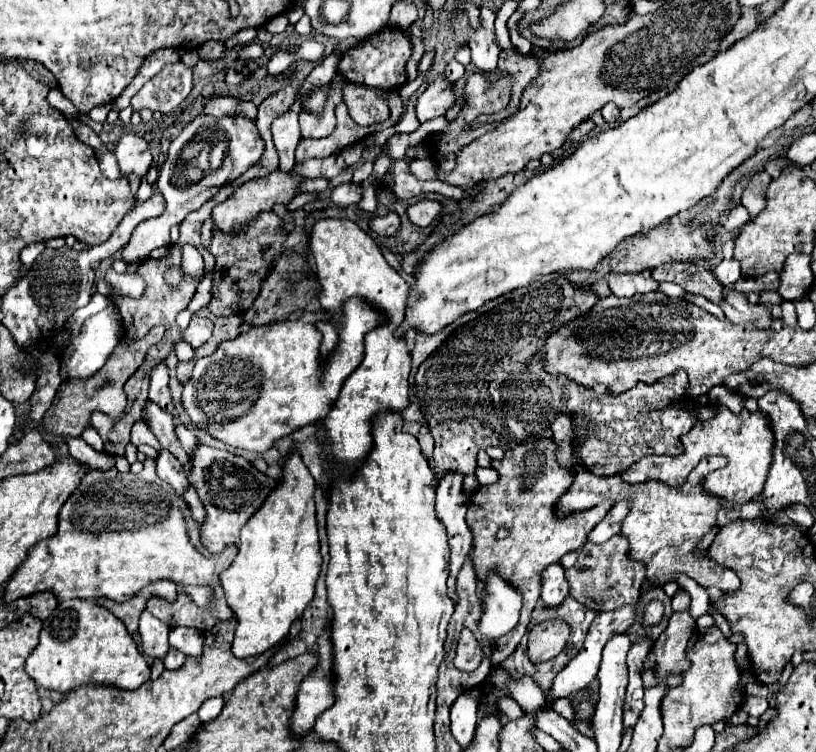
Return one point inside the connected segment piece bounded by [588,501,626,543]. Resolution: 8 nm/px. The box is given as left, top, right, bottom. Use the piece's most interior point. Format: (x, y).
(611, 523)

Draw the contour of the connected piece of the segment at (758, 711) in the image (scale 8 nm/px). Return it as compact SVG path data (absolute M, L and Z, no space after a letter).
M746 697L742 709L750 715L750 717L760 717L766 709L768 709L768 701L760 699L760 697Z

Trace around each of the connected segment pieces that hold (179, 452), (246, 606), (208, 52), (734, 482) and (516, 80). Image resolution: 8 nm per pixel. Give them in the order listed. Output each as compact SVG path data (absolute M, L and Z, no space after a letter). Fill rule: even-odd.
M148 401L146 403L144 421L150 427L150 431L156 435L156 439L160 441L160 445L164 449L168 449L174 457L178 457L178 461L184 465L184 469L188 469L190 455L182 449L180 441L176 439L176 433L174 433L174 417L170 417L170 413L166 413L160 405L154 405L152 401Z
M292 449L284 459L282 477L276 487L268 493L258 513L242 527L236 559L220 575L228 605L238 619L232 653L240 659L260 655L282 643L290 635L292 621L302 617L306 605L314 597L314 585L322 563L314 491L314 477L310 477L310 471L302 465L302 457Z
M206 41L206 43L200 47L200 59L212 61L212 59L218 59L224 51L226 51L224 43L220 43L220 41Z
M718 405L714 417L710 421L696 421L696 425L680 437L682 441L682 455L680 457L660 457L648 455L634 463L630 469L622 473L628 483L642 483L642 481L662 481L666 485L682 485L688 479L690 471L700 463L704 455L726 455L728 465L712 471L706 477L706 491L718 495L730 505L748 503L754 495L762 493L762 485L766 483L766 473L770 469L772 451L774 451L774 431L770 429L770 421L766 413L748 411L746 407L740 413L732 413L726 405Z
M502 51L498 65L500 65L500 73L510 75L510 79L512 79L510 103L506 105L506 109L502 109L502 111L498 111L494 115L480 115L482 121L500 121L502 117L508 117L514 111L518 111L520 93L524 91L524 85L528 85L536 77L536 73L538 73L538 61L532 55L520 57L518 53Z

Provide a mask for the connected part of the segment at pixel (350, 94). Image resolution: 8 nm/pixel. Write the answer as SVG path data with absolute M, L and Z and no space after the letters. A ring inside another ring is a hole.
M344 85L344 101L350 109L350 117L358 125L370 125L388 117L388 97L396 89L366 89L364 85Z

